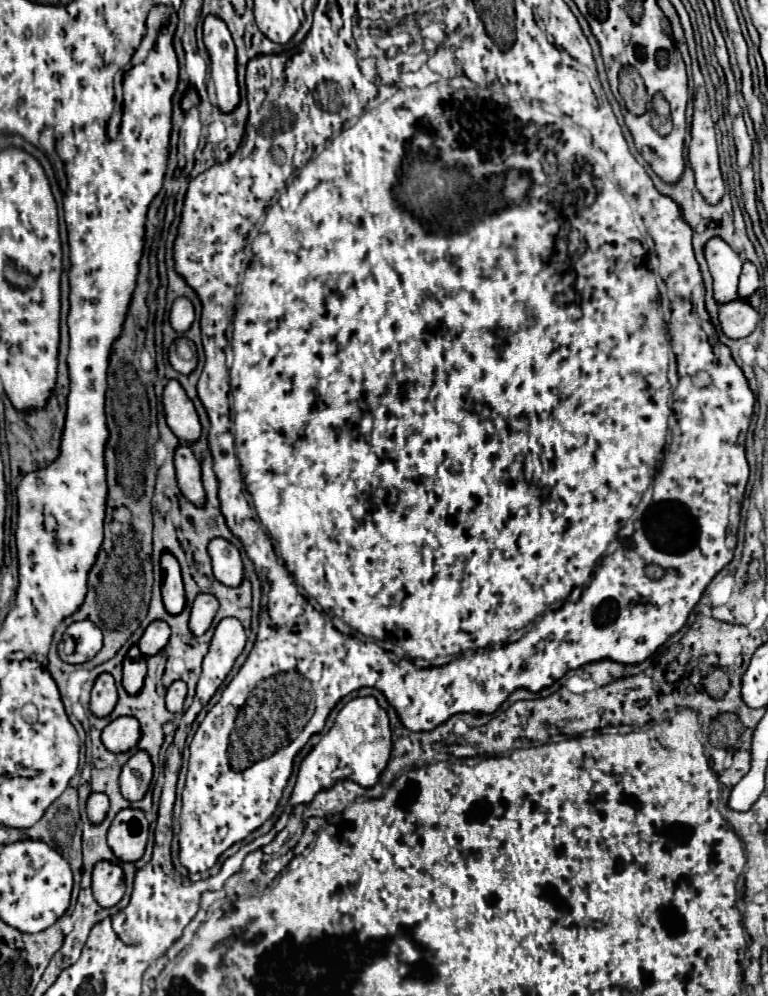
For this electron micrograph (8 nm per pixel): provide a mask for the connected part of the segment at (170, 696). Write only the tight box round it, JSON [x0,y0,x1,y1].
[166,681,186,713]

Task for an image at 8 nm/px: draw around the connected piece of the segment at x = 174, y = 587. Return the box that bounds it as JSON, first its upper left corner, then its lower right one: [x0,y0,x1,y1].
[160,551,184,615]

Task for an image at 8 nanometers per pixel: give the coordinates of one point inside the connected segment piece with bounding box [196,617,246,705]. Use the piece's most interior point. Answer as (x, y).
(229, 639)

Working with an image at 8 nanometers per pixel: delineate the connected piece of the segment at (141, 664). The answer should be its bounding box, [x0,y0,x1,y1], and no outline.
[122,645,146,695]

